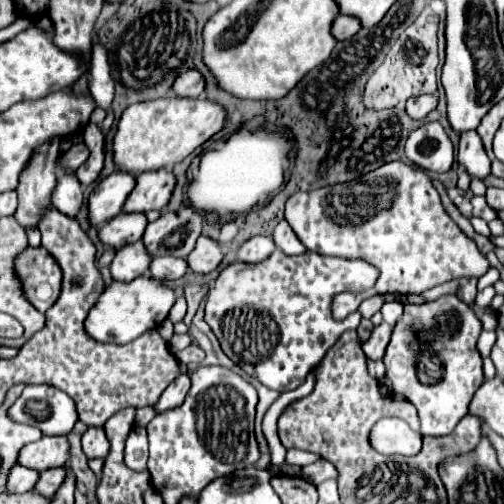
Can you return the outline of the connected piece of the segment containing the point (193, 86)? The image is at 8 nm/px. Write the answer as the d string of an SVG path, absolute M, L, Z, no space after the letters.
M191 69L191 71L181 73L175 79L175 85L171 87L171 91L177 97L201 97L203 95L203 87L205 87L203 77L195 69Z

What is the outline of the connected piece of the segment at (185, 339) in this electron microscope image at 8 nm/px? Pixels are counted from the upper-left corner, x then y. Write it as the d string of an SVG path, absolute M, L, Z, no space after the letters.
M174 334L171 340L168 343L169 352L172 355L176 355L176 353L184 348L188 347L191 344L191 340L189 335L186 334Z

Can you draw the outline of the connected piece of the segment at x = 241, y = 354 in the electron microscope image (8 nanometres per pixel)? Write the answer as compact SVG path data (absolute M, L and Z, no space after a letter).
M275 249L271 257L259 263L235 261L227 265L209 289L205 305L205 321L221 343L223 353L249 375L257 377L265 387L275 391L289 391L303 385L307 373L323 359L327 349L335 345L343 331L355 329L361 321L356 311L343 321L331 317L331 299L341 291L365 291L375 285L379 269L367 265L363 259L327 257L313 251L305 251L299 257L287 257L281 249Z

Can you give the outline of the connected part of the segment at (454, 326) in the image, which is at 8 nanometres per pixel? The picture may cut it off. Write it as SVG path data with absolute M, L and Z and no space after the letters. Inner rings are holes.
M445 295L441 299L435 299L435 301L429 301L423 305L405 305L401 319L395 323L391 341L389 341L385 357L383 357L383 363L387 367L385 375L391 379L393 391L401 391L407 397L407 401L411 401L417 407L423 435L433 435L433 437L449 435L455 429L455 425L459 423L459 419L467 415L467 405L469 405L473 393L483 383L483 363L481 363L481 355L475 347L479 333L481 333L481 321L477 319L475 311L455 295ZM421 343L429 343L429 349L423 349L423 353L419 353L419 357L417 357Z

